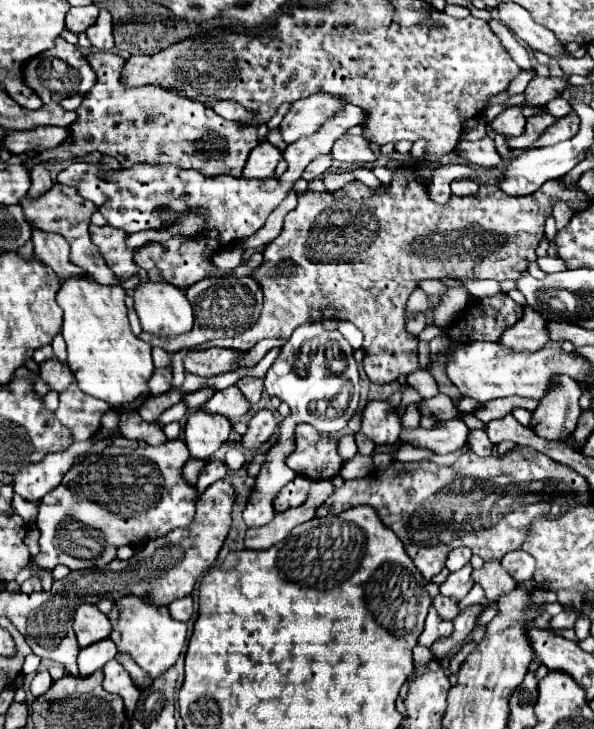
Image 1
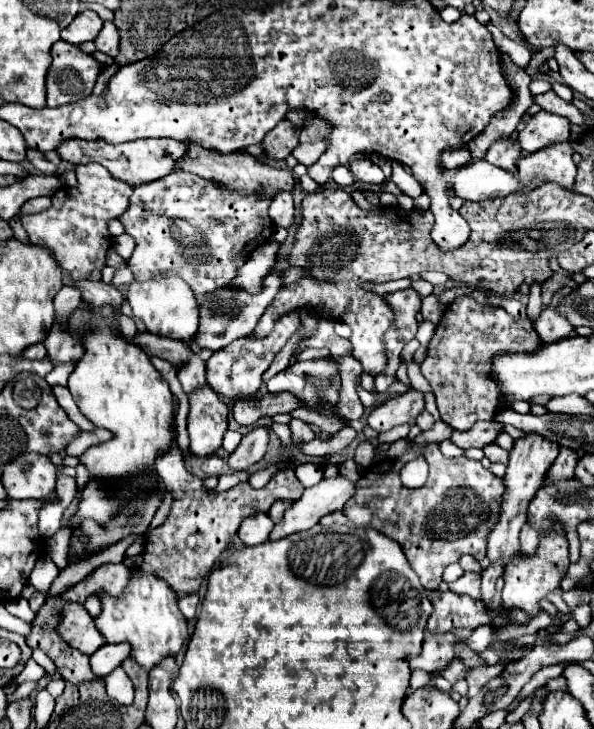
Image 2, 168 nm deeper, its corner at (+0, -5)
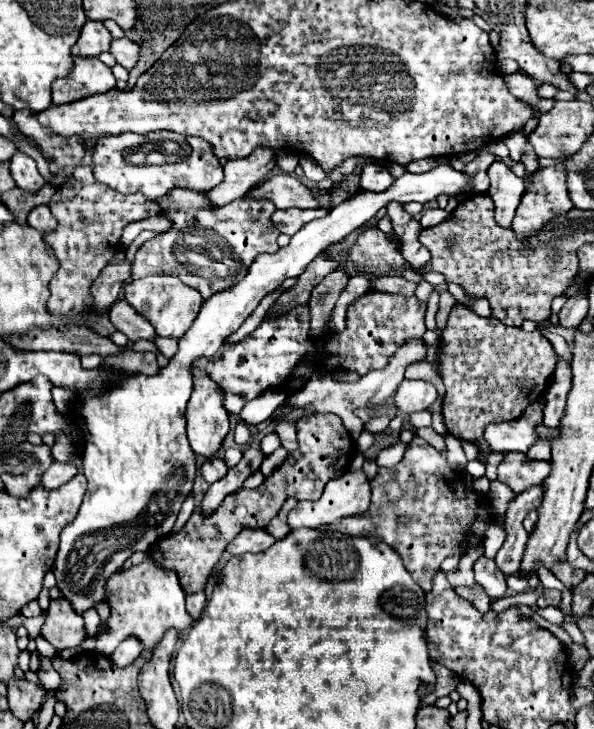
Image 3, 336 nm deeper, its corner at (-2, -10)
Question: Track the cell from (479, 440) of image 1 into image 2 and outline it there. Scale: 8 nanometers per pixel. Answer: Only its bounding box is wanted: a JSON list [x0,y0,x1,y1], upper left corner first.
[483,443,509,465]

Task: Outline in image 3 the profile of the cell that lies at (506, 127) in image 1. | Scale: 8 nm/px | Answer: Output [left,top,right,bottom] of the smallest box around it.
[487,162,525,228]

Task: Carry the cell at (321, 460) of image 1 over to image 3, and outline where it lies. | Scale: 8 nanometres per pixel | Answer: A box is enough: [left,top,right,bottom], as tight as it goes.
[275,420,295,452]

